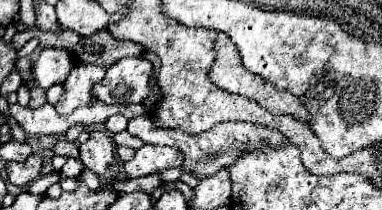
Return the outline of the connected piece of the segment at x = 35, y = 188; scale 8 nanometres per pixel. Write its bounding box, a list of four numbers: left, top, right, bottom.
[26,174,58,194]

